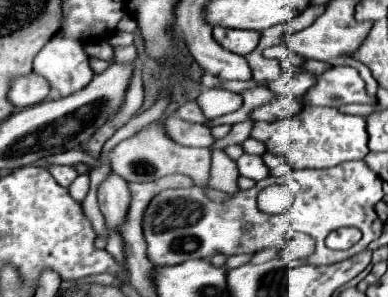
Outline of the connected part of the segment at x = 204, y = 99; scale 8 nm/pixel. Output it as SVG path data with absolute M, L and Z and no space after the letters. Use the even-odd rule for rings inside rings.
M215 88L215 90L203 90L199 94L197 102L199 102L199 108L203 110L203 114L207 118L217 118L217 116L239 110L241 104L243 104L243 98L235 92Z

